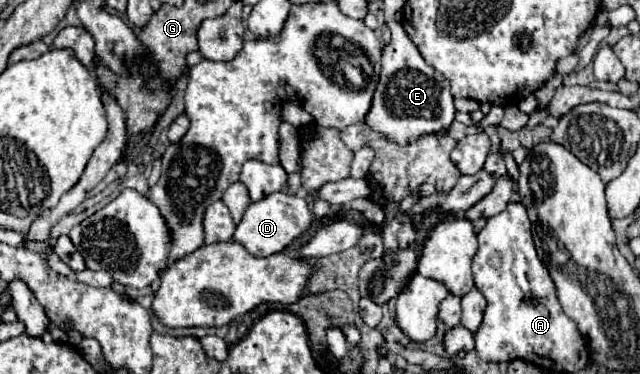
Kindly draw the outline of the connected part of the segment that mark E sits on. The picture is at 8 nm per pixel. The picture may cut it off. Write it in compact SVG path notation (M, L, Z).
M395 16L387 18L387 26L391 28L391 42L385 44L381 54L381 76L365 124L387 140L405 146L421 136L447 130L453 124L457 110L453 106L449 80L423 60Z

